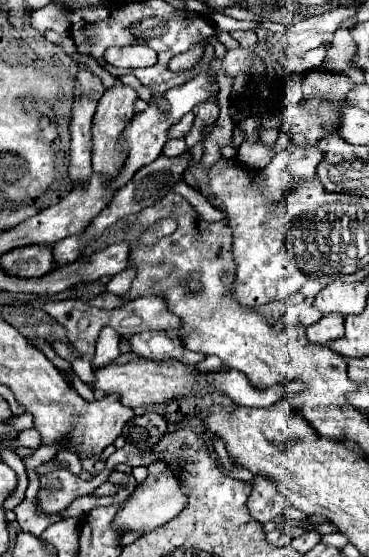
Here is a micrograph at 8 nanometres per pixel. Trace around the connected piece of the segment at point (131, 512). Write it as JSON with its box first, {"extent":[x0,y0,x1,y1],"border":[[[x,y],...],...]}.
{"extent":[115,464,187,532],"border":[[[165,464],[165,484],[139,484],[133,496],[125,502],[125,508],[117,512],[115,524],[121,526],[125,532],[155,530],[157,526],[175,518],[185,506],[187,506],[187,496],[183,492],[183,484],[177,478],[177,474]]]}

